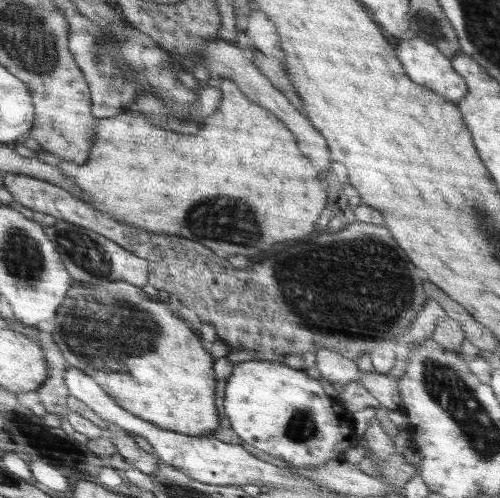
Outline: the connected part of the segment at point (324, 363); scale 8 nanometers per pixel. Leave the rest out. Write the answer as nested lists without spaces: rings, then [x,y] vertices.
[[[320,350],[316,354],[316,364],[320,370],[320,376],[326,378],[334,385],[341,385],[346,382],[359,382],[363,372],[358,369],[355,361],[348,360],[336,352]]]

